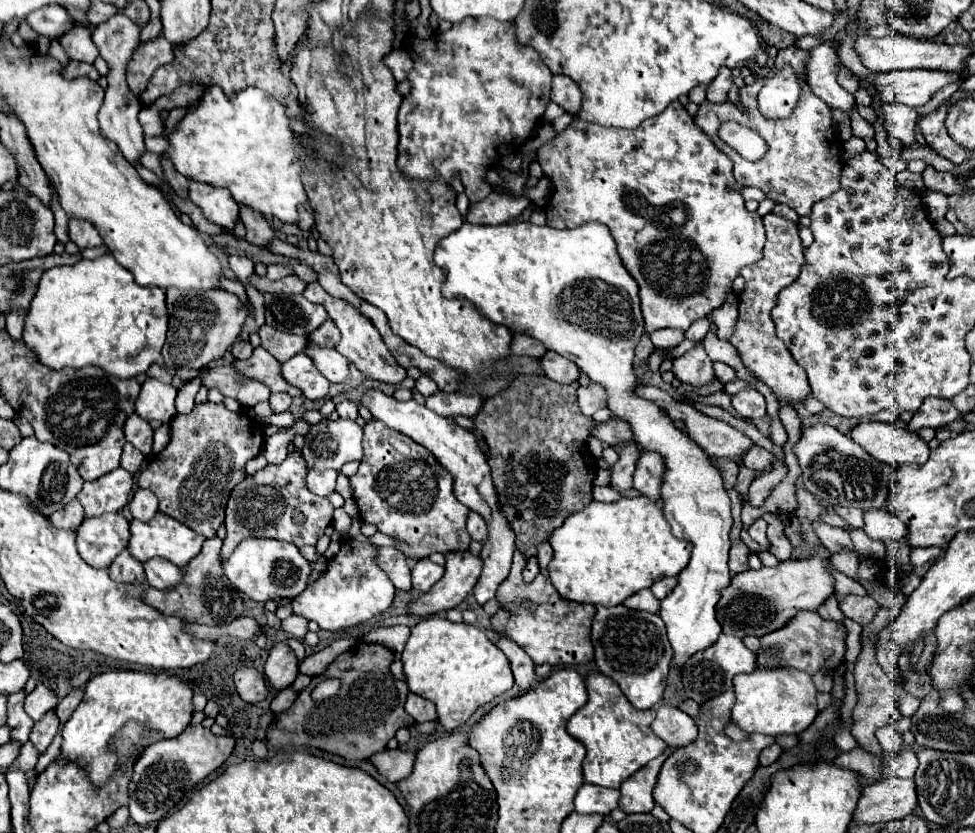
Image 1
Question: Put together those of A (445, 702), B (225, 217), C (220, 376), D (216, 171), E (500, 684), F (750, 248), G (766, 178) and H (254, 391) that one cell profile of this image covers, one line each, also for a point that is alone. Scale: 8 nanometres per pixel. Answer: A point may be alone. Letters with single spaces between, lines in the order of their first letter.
A E
B
C H
D
F
G

